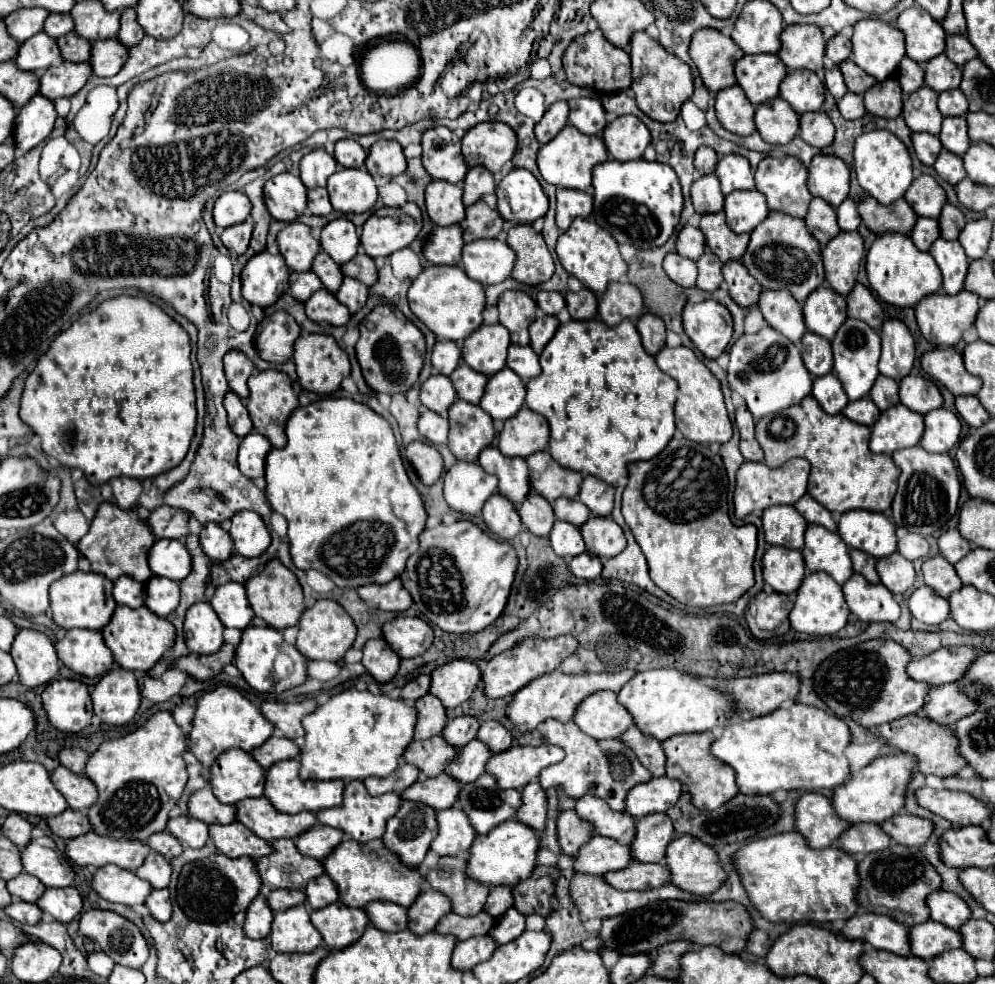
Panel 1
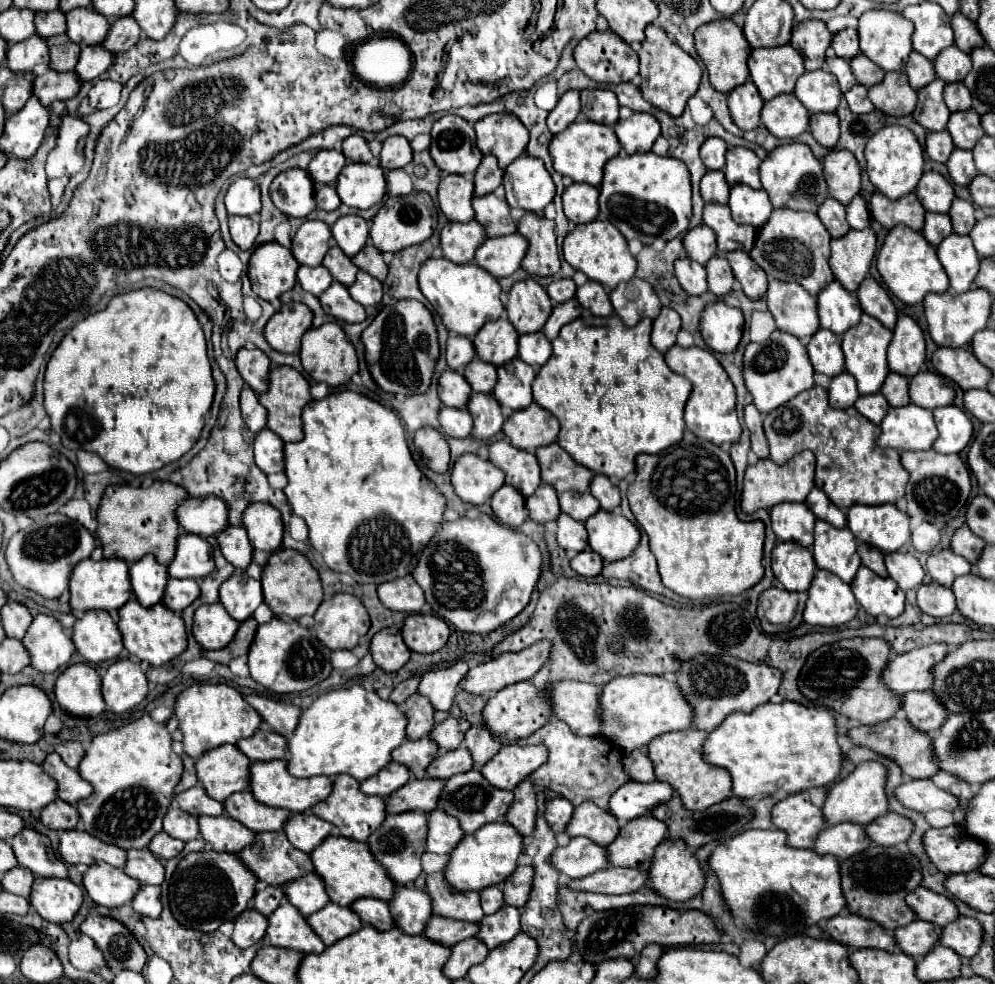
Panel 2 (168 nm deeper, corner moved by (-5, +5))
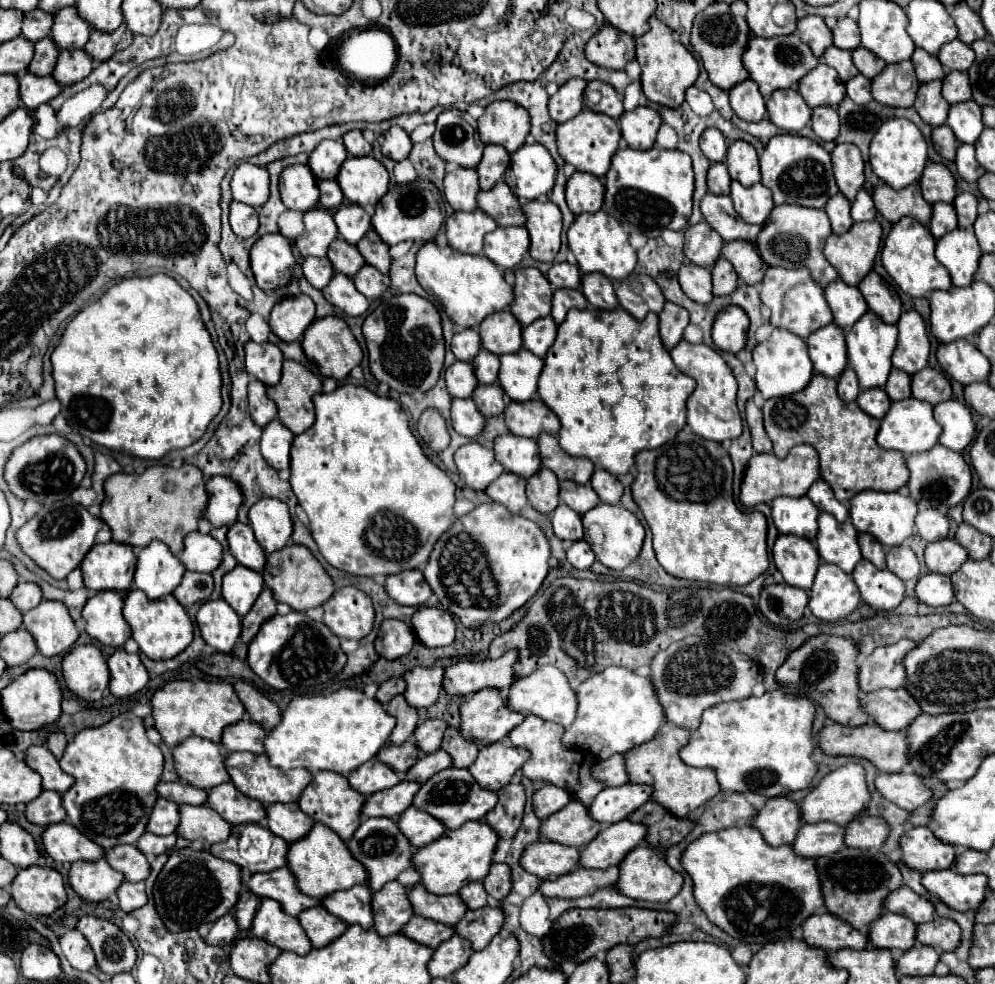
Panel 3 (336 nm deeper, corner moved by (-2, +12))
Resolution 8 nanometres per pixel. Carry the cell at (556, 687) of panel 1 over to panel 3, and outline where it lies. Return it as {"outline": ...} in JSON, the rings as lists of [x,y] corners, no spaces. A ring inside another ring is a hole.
{"outline":[[[482,689],[460,705],[460,735],[476,743],[502,741],[524,721],[522,713],[510,711],[496,689]]]}

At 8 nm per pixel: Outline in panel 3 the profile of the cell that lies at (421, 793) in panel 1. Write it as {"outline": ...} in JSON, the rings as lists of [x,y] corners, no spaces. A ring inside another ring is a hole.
{"outline":[[[400,781],[392,789],[384,789],[380,793],[372,793],[364,801],[364,817],[390,817],[396,819],[400,813],[404,813],[412,805],[414,793],[420,789],[418,783]]]}

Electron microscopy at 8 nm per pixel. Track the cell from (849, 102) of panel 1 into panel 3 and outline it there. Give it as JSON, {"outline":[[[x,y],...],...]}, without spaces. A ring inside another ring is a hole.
{"outline":[[[856,75],[852,77],[848,83],[846,83],[846,93],[852,101],[856,101],[858,105],[864,105],[868,101],[872,101],[872,95],[870,95],[870,85],[872,81],[864,75]]]}

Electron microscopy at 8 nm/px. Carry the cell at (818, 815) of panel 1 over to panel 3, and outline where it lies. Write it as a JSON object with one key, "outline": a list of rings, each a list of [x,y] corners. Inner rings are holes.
{"outline":[[[786,797],[768,799],[762,809],[752,819],[752,827],[756,827],[768,845],[790,845],[796,837],[800,825],[798,805]]]}

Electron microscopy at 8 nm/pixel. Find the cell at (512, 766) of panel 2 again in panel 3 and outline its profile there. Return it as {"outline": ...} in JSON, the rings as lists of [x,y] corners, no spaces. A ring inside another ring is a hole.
{"outline":[[[500,741],[482,747],[476,761],[468,767],[468,771],[482,789],[498,791],[510,783],[512,775],[524,765],[526,759],[526,749]]]}

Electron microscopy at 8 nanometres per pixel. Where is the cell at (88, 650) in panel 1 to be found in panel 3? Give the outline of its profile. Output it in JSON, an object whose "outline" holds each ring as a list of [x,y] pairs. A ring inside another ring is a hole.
{"outline":[[[106,589],[104,593],[94,593],[82,617],[86,619],[86,633],[108,647],[122,647],[130,639],[130,625],[122,615],[126,593],[116,589]]]}

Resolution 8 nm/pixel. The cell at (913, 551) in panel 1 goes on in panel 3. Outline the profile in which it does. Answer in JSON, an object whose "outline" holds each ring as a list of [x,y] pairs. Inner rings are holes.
{"outline":[[[926,509],[926,511],[920,511],[918,517],[916,517],[916,531],[928,541],[938,541],[938,539],[944,539],[948,535],[948,529],[950,529],[950,521],[948,521],[948,515],[936,511],[936,509]]]}

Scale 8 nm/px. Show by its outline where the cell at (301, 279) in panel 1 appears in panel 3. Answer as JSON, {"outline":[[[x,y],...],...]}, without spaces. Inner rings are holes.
{"outline":[[[316,257],[304,259],[302,271],[304,271],[304,277],[310,281],[310,285],[316,287],[316,289],[324,289],[334,275],[332,265],[326,257],[324,259],[316,259]]]}

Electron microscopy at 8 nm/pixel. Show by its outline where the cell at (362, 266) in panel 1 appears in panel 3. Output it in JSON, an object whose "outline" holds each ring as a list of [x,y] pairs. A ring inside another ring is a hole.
{"outline":[[[370,229],[356,247],[360,249],[360,253],[368,265],[376,267],[382,273],[390,271],[390,255],[388,255],[390,247],[378,237],[378,233],[374,229]]]}

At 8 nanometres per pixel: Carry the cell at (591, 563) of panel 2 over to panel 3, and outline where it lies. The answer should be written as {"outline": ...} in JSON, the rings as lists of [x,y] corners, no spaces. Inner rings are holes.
{"outline":[[[582,539],[582,541],[574,541],[572,547],[566,551],[568,555],[568,563],[576,569],[590,569],[590,565],[594,563],[594,553],[592,547]]]}

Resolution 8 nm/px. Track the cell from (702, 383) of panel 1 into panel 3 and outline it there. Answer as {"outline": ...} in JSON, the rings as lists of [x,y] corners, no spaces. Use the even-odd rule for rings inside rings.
{"outline":[[[680,341],[676,349],[670,351],[674,365],[696,379],[696,391],[688,399],[688,425],[692,431],[704,439],[722,443],[724,439],[736,439],[742,435],[742,417],[736,407],[736,391],[738,383],[732,375],[732,369],[726,361],[708,345],[692,345],[688,341]]]}

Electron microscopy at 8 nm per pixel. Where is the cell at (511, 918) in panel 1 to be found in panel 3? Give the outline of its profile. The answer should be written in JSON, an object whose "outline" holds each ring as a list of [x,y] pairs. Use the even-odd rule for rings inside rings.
{"outline":[[[482,907],[476,911],[466,911],[466,915],[454,925],[454,933],[468,939],[474,951],[480,951],[502,929],[502,923],[504,913],[498,907]]]}

